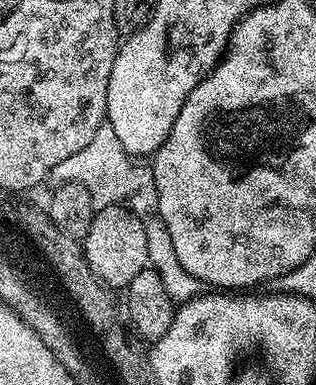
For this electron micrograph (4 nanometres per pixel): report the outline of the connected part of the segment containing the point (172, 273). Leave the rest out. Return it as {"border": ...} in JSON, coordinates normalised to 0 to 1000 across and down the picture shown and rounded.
{"border":[[[326,319],[301,338],[301,358],[263,379],[263,390],[237,390],[225,410],[199,410],[187,431],[174,431],[165,465],[180,478],[256,478],[288,504],[297,543],[345,540],[377,530],[411,540],[453,577],[453,597],[465,597],[465,639],[472,642],[472,686],[516,722],[516,743],[528,764],[541,764],[551,784],[614,779],[639,766],[642,740],[601,712],[554,660],[554,639],[541,639],[541,608],[528,608],[528,587],[503,556],[503,514],[491,494],[491,462],[481,434],[453,429],[389,390],[364,338],[345,319]]]}

